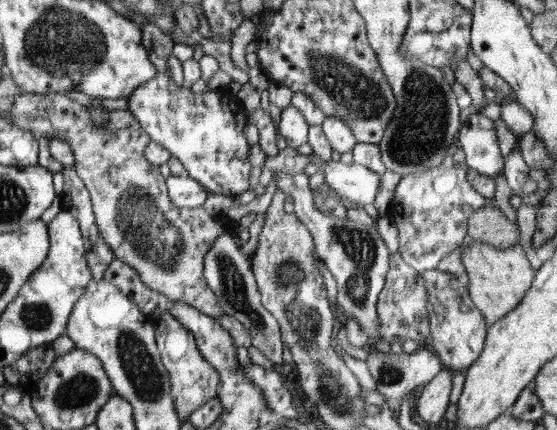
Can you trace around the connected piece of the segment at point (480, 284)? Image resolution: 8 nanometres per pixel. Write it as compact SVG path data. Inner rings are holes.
M471 238L465 240L465 243L467 246L462 251L461 262L469 277L470 300L479 307L490 328L520 305L528 290L531 290L535 270L532 269L532 264L519 240L516 245L505 249L498 249Z

